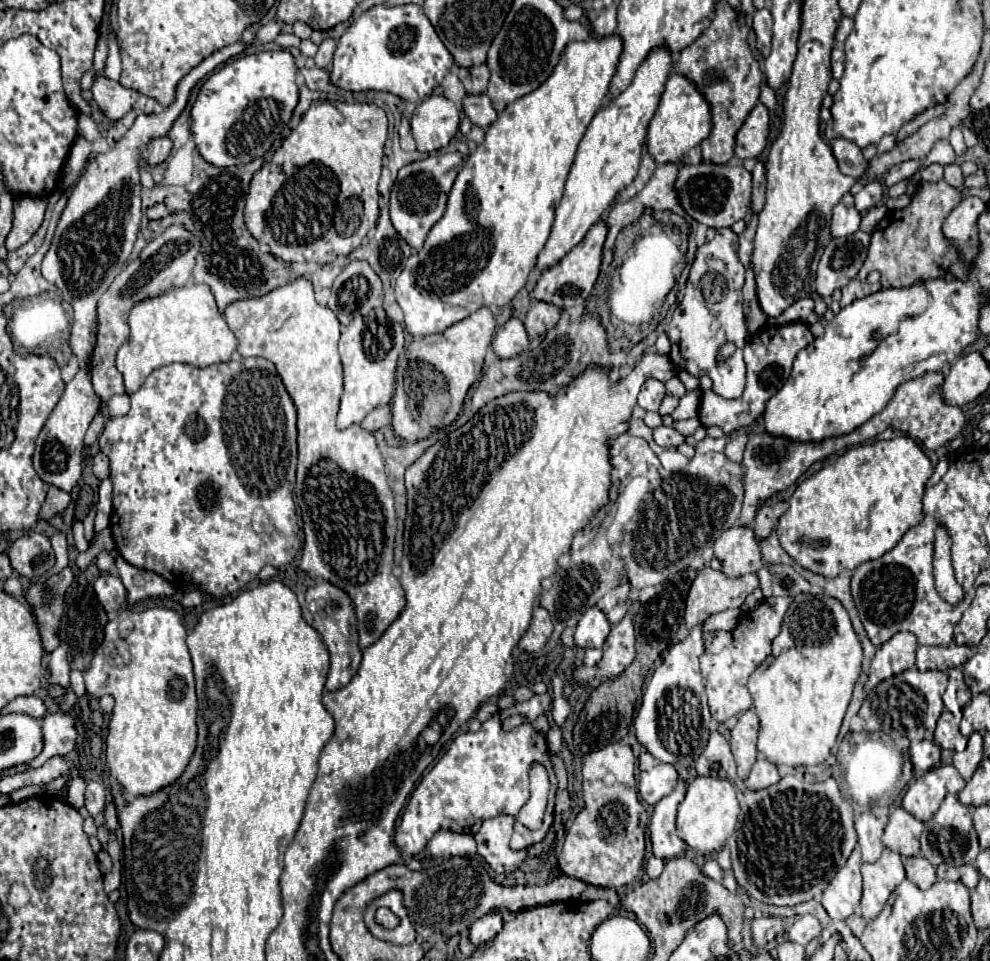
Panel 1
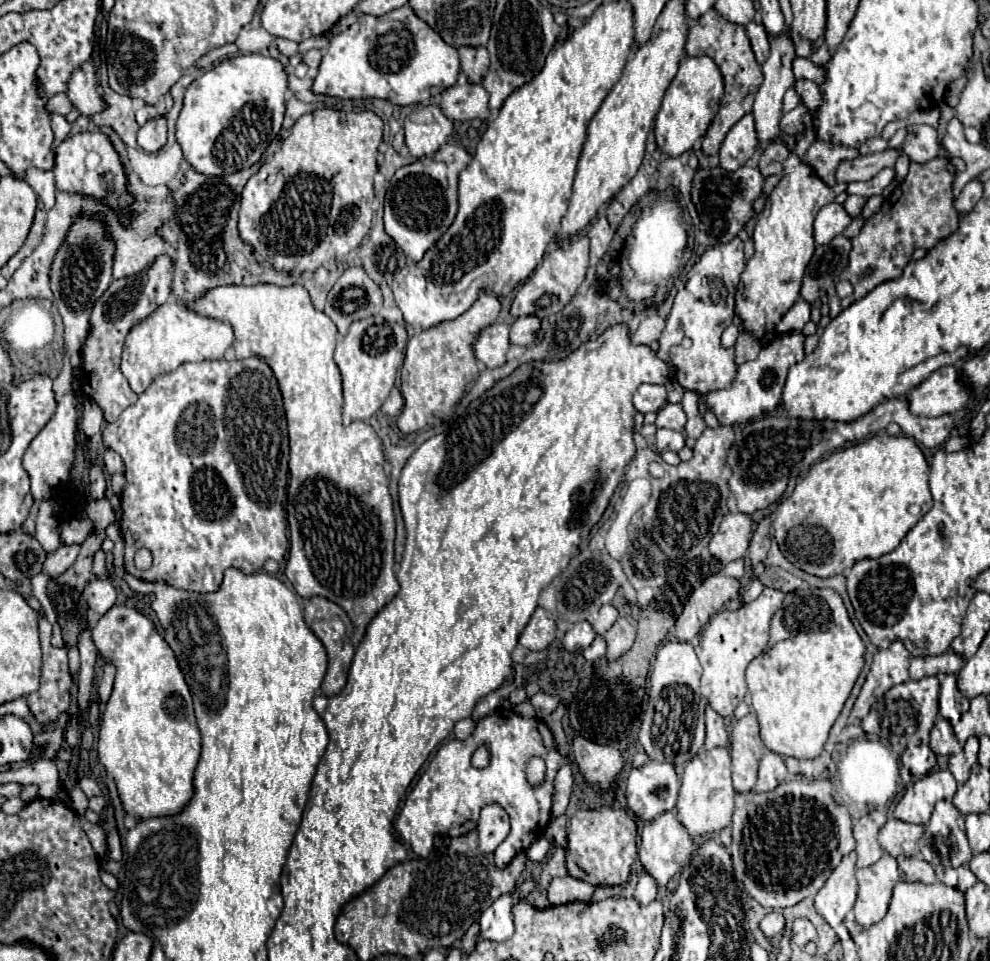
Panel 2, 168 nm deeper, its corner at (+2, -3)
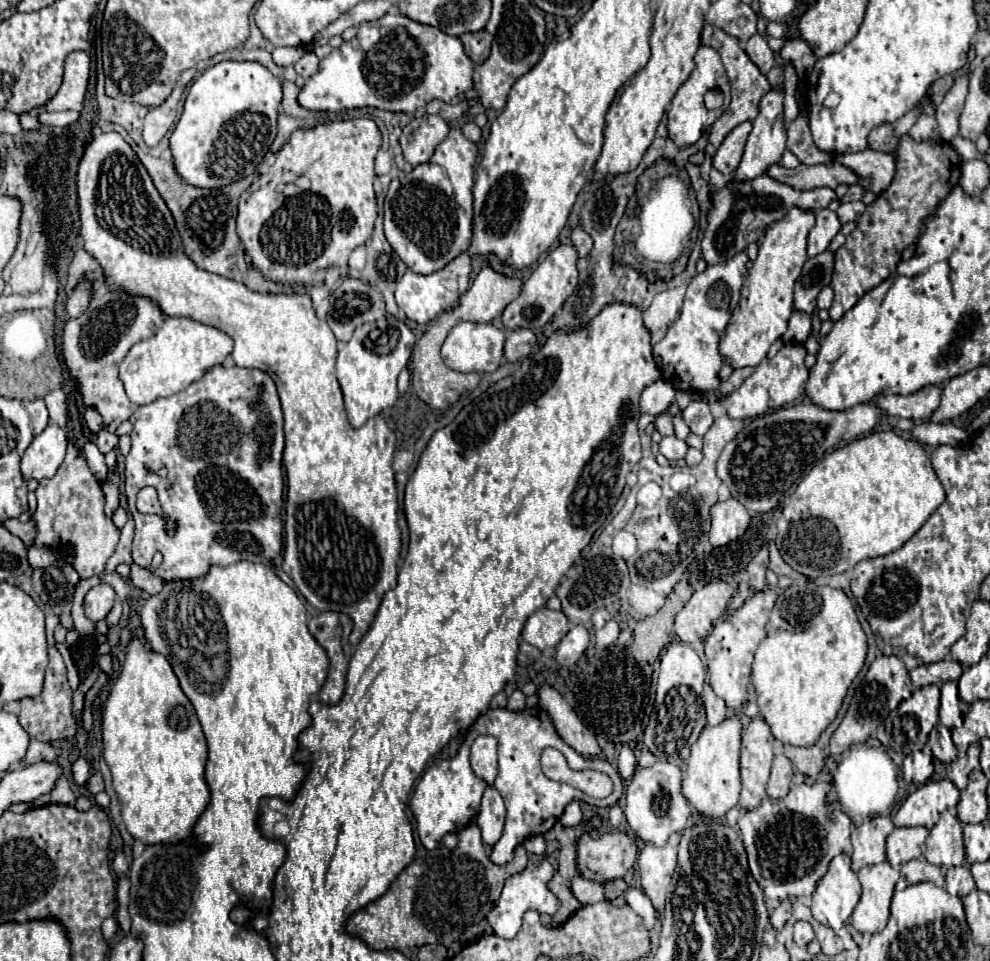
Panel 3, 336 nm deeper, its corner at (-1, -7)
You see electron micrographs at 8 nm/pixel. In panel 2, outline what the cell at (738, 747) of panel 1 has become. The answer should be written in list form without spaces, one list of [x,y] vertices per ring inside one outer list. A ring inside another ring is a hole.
[[[750,712],[738,720],[730,734],[730,756],[732,756],[732,780],[736,792],[750,792],[756,784],[758,760],[766,752],[760,734],[756,714]]]

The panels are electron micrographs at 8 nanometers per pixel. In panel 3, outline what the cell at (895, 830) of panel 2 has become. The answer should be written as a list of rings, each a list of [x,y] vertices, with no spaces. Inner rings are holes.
[[[895,828],[895,832],[887,838],[887,860],[893,868],[919,858],[925,850],[927,828]]]

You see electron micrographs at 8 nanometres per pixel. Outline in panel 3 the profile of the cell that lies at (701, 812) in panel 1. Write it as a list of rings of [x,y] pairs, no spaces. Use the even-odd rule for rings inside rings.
[[[727,716],[717,726],[707,724],[697,742],[691,746],[691,756],[687,760],[687,776],[683,780],[683,794],[699,814],[709,818],[723,818],[733,806],[737,806],[741,792],[739,750],[741,720],[737,716]]]

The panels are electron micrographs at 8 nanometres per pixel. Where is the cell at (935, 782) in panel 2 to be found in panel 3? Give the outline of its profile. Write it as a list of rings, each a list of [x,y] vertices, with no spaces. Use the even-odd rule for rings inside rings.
[[[951,780],[927,782],[919,786],[907,800],[901,804],[893,816],[895,826],[923,826],[933,828],[937,816],[945,810],[955,810],[959,802],[959,790]]]

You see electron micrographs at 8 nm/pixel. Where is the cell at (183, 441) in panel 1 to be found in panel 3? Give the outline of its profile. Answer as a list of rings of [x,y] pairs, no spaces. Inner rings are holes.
[[[215,366],[207,372],[201,380],[193,382],[185,390],[157,398],[147,406],[139,406],[137,412],[129,418],[133,424],[131,432],[131,452],[125,458],[125,486],[127,486],[127,500],[129,510],[135,520],[135,538],[133,538],[133,560],[141,568],[151,566],[151,558],[155,552],[163,554],[161,566],[155,574],[169,582],[169,580],[193,580],[207,574],[211,564],[229,566],[239,560],[249,562],[269,562],[281,554],[283,548],[283,522],[281,522],[281,508],[283,508],[283,470],[281,470],[281,456],[283,456],[283,412],[279,404],[279,394],[275,382],[269,374],[255,370],[255,368],[225,368]],[[247,408],[255,408],[255,418],[249,422],[251,434],[243,432],[239,426],[235,434],[241,438],[241,452],[235,446],[231,414],[239,414]],[[167,468],[169,476],[159,478],[157,470]],[[145,486],[153,486],[159,494],[159,502],[163,512],[169,518],[175,518],[179,528],[175,536],[165,534],[165,520],[157,514],[141,514],[135,508],[137,492]]]

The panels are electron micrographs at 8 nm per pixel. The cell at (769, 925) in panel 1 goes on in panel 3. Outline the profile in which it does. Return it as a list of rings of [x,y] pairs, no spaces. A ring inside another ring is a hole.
[[[783,900],[781,906],[775,908],[775,910],[771,912],[771,924],[773,924],[775,928],[783,928],[785,922],[791,918],[791,914],[793,914],[791,902],[789,902],[789,900]]]

